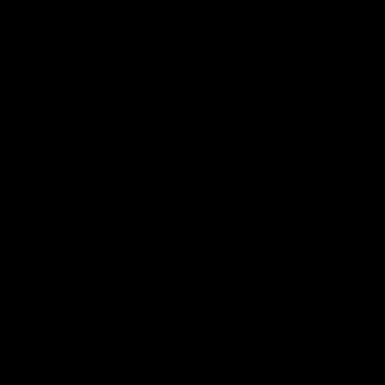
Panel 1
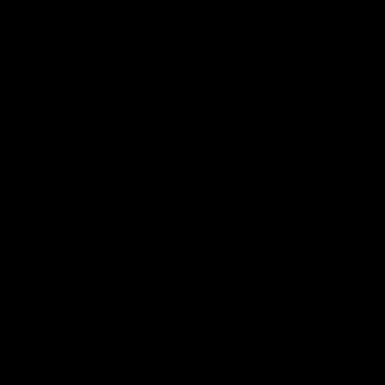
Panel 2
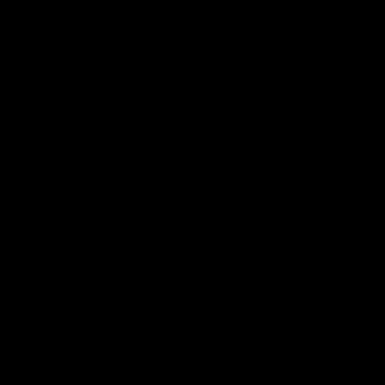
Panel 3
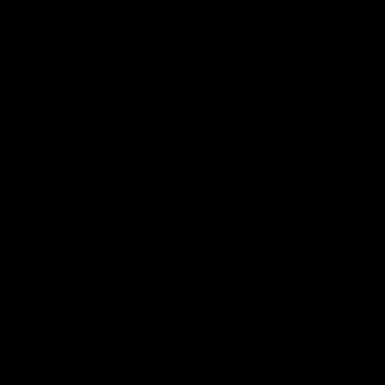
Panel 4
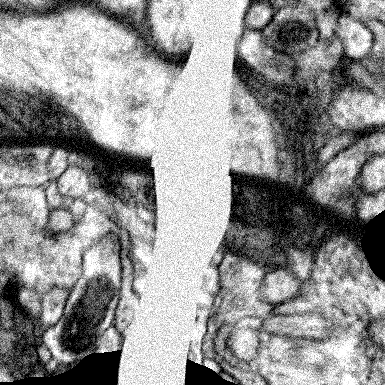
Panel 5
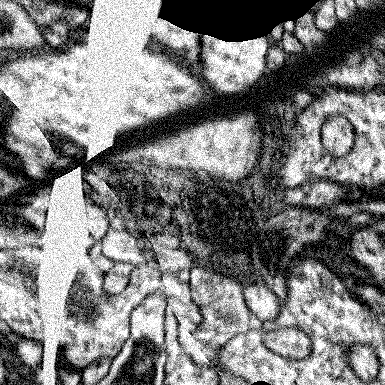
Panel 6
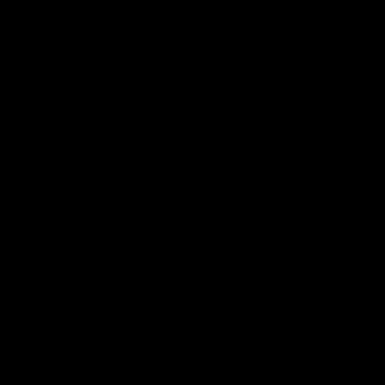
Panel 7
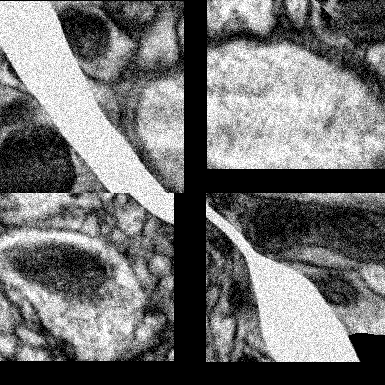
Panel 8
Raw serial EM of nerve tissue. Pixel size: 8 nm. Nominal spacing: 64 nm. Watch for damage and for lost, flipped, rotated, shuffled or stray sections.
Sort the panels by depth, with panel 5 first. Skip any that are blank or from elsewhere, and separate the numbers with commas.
5, 6, 8

